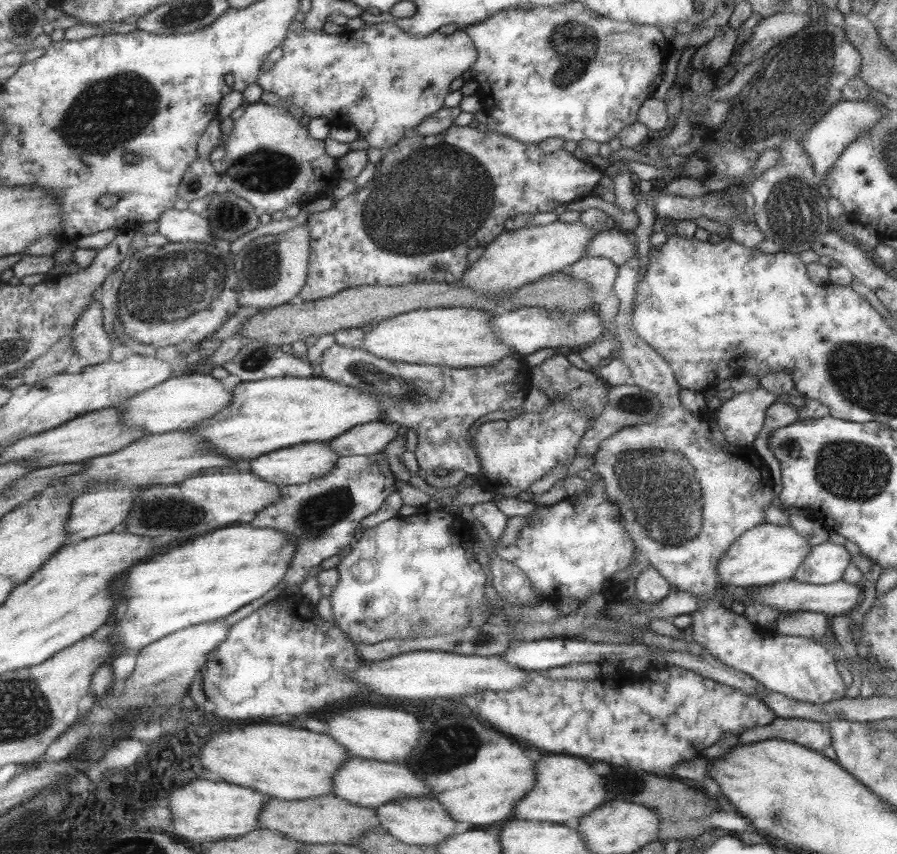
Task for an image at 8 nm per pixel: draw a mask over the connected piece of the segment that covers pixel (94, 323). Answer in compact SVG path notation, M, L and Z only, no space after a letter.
M97 293L94 303L86 307L86 311L82 313L82 318L72 332L78 355L88 359L88 366L112 361L112 352L114 352L115 342L108 333L100 297L100 293Z

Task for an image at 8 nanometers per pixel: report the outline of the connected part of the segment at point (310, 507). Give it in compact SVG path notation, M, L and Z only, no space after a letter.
M384 453L370 456L344 456L334 472L322 478L306 484L285 485L283 500L280 500L278 504L272 504L266 508L266 511L258 513L256 520L253 521L254 524L250 525L254 528L278 528L294 536L294 540L298 540L297 556L294 557L293 566L285 576L284 583L287 583L288 587L296 586L296 584L303 585L307 581L308 574L316 566L326 565L329 558L339 555L347 546L353 547L356 544L358 528L363 526L363 521L369 519L371 514L381 511L388 498L398 491L398 481L398 476L392 470Z

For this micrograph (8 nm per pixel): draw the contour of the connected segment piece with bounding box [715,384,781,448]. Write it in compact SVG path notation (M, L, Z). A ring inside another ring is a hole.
M761 384L754 390L735 393L715 410L716 423L730 444L749 448L764 426L766 410L780 399L778 393Z

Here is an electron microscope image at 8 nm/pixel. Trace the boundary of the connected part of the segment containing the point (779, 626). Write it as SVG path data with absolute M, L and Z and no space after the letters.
M798 611L789 616L778 616L775 632L786 636L803 636L818 640L828 630L828 618L821 612Z

